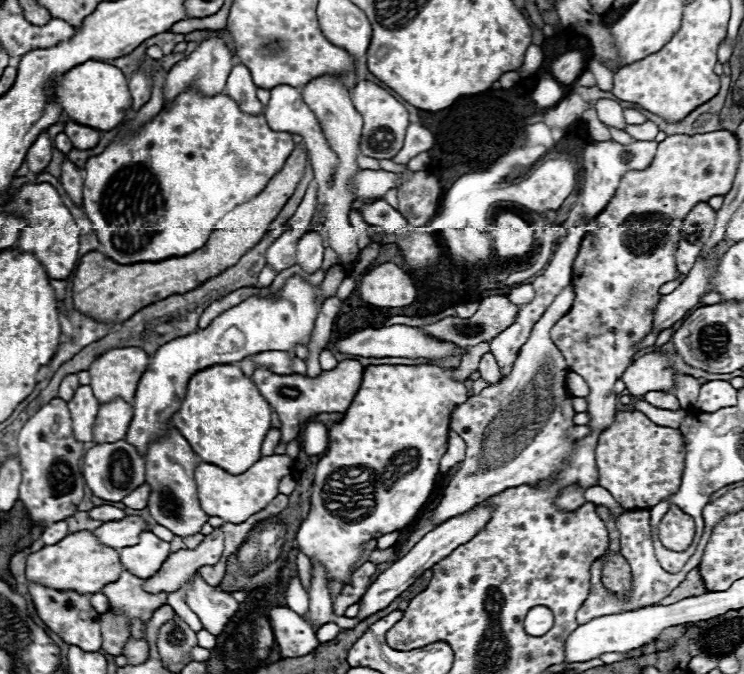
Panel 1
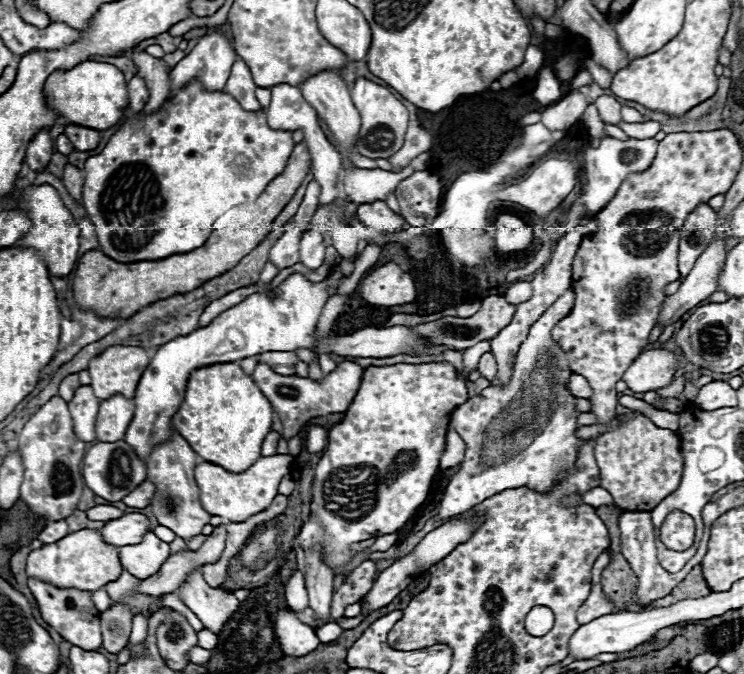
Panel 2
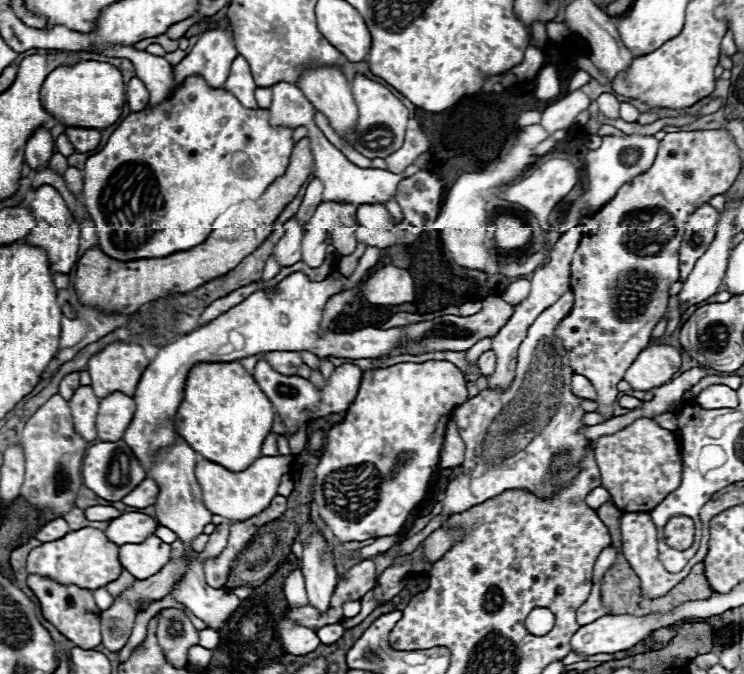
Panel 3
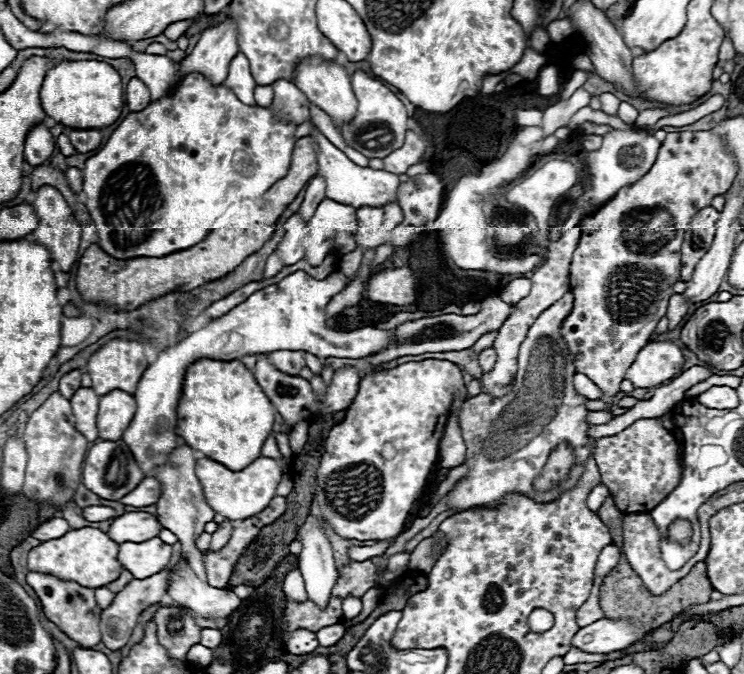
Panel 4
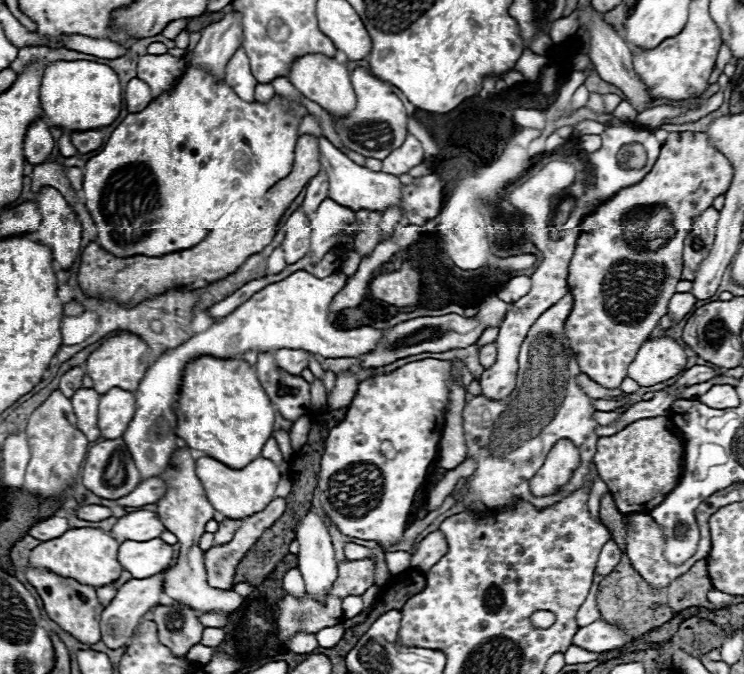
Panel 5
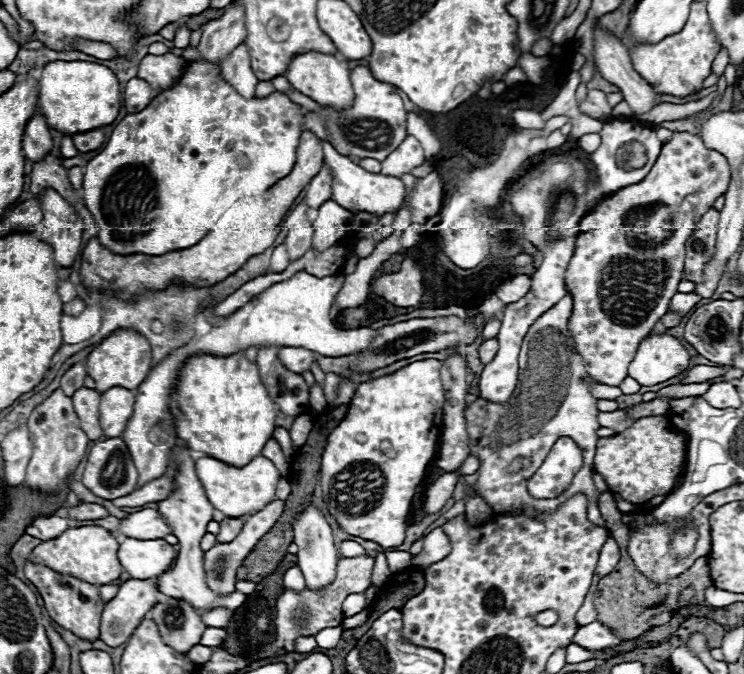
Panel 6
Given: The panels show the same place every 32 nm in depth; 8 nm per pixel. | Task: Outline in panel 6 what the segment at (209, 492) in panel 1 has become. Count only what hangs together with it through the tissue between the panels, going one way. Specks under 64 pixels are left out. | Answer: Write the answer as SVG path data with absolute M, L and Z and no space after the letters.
M204 456L196 460L196 474L206 490L210 504L216 510L220 510L224 516L244 516L244 514L254 514L262 510L266 504L274 500L274 490L280 478L276 466L264 456L252 458L246 466L240 466L240 468L220 462L212 456Z

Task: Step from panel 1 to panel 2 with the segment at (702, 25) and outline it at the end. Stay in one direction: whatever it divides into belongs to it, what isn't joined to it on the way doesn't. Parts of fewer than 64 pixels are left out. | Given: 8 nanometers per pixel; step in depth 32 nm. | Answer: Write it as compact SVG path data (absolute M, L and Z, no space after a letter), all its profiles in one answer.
M686 16L684 28L660 50L636 58L628 68L618 72L612 80L612 92L618 98L634 100L654 112L666 112L672 118L686 114L696 104L710 98L718 88L714 68L718 64L718 50L728 28L728 16Z

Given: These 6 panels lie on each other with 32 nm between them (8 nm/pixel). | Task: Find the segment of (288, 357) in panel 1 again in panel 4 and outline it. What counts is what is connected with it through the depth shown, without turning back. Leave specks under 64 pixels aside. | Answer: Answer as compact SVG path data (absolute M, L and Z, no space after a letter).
M282 350L282 352L270 352L268 356L270 356L272 364L274 364L278 370L296 376L296 374L306 366L304 354L306 354L306 352L286 352L286 350Z

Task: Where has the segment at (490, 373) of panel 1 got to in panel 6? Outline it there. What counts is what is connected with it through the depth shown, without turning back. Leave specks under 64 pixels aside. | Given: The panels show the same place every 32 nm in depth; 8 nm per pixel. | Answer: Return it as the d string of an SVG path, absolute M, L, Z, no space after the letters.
M498 338L484 340L478 350L480 350L480 360L482 360L484 364L488 364L488 362L496 356L496 352L498 352Z

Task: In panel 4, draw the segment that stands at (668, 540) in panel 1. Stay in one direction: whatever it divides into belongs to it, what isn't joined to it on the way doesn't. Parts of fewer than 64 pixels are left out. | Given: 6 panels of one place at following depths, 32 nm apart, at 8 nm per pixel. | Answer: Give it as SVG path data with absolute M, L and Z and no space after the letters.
M675 520L668 528L668 540L674 542L688 542L690 540L690 522L686 520Z

